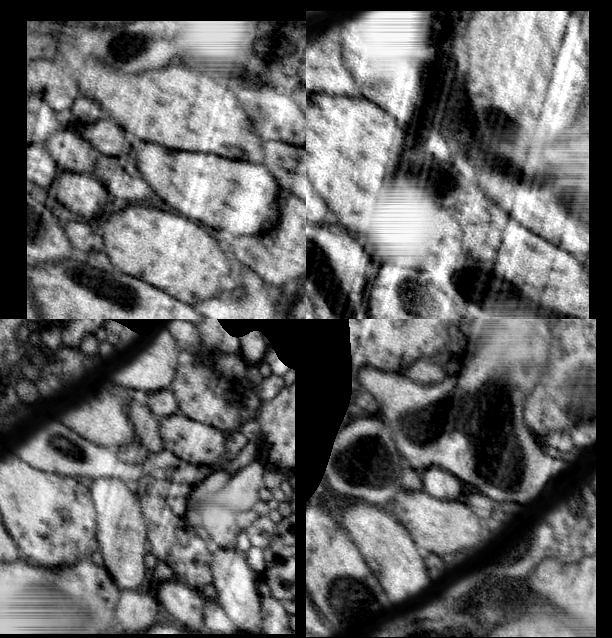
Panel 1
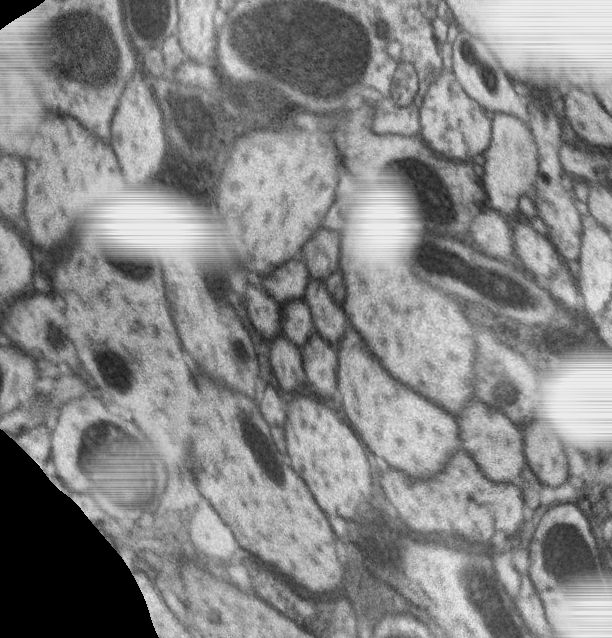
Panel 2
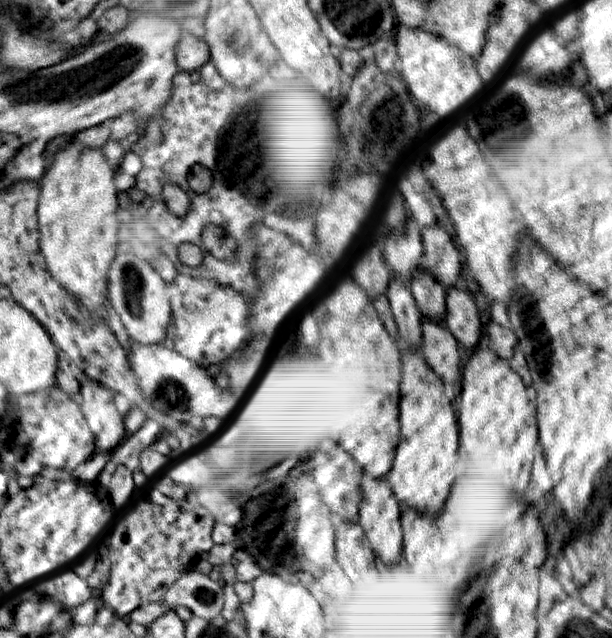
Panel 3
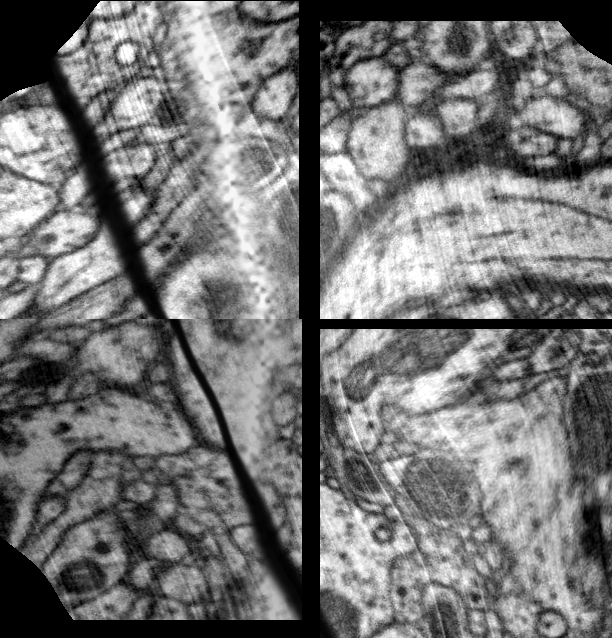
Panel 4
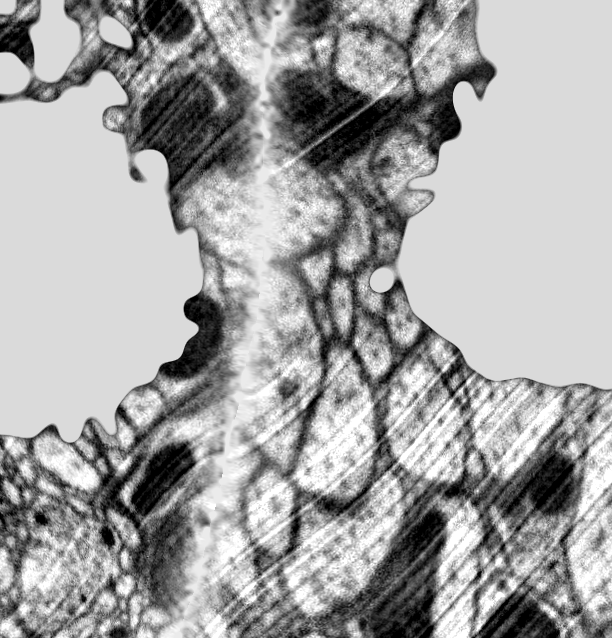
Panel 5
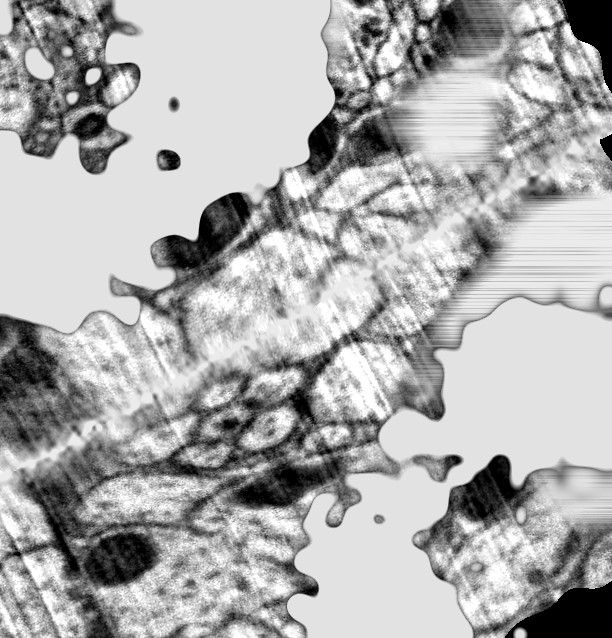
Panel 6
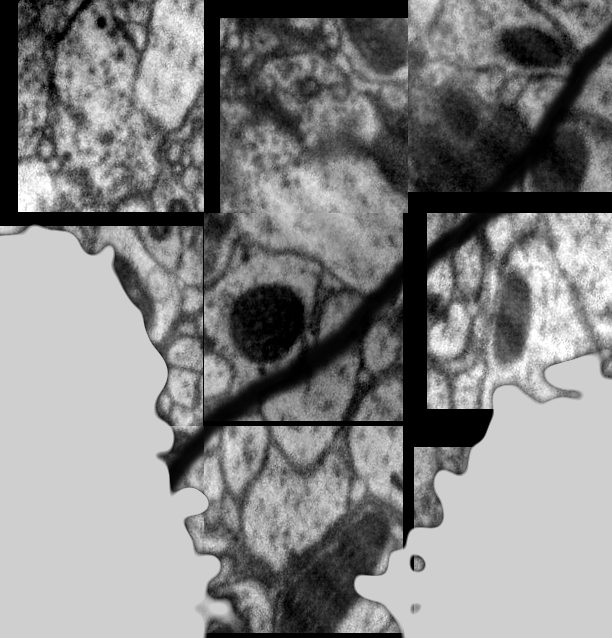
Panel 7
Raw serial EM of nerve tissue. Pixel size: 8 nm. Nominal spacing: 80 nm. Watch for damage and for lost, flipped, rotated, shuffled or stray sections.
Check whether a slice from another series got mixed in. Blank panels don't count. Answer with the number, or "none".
4

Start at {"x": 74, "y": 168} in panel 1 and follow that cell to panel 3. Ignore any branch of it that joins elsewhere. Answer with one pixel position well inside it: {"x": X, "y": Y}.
{"x": 428, "y": 293}

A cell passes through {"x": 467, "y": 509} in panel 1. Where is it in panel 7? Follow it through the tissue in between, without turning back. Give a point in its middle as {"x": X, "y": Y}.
{"x": 376, "y": 24}

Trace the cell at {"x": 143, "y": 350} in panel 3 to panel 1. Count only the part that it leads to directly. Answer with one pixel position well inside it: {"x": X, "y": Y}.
{"x": 121, "y": 529}

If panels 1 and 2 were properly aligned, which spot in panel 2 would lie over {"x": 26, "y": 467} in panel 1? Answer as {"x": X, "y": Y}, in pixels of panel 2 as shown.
{"x": 454, "y": 83}

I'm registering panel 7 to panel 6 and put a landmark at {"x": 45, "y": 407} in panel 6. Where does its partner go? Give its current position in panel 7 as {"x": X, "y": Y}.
{"x": 424, "y": 137}

